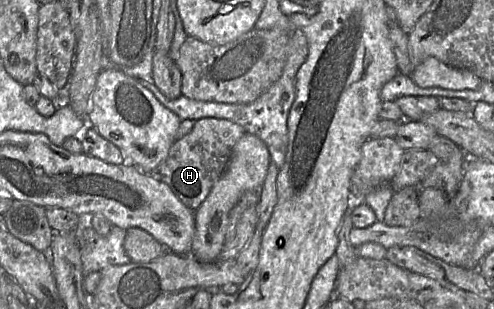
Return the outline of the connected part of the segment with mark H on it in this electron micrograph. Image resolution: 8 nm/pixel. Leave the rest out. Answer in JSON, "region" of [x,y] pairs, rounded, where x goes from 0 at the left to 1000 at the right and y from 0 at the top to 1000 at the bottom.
{"region":[[[407,382],[381,434],[354,453],[320,547],[300,563],[320,573],[374,667],[397,683],[455,557],[474,472],[496,430],[492,411],[466,388]]]}

